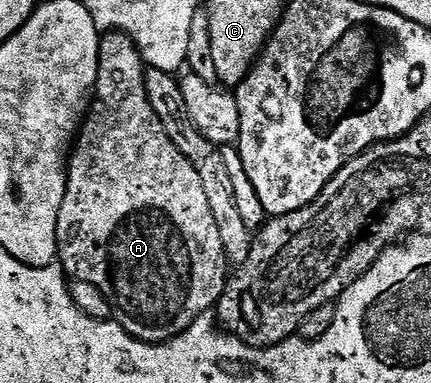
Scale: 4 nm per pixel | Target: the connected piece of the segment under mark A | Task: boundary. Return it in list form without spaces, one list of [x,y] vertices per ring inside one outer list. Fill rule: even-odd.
[[[108,31],[101,36],[98,47],[96,92],[92,98],[88,116],[84,118],[84,124],[80,126],[74,148],[68,159],[66,195],[58,211],[56,252],[59,264],[69,278],[94,283],[94,287],[98,287],[98,291],[106,295],[112,308],[112,317],[131,337],[137,337],[139,341],[159,343],[177,337],[179,333],[190,327],[190,323],[194,323],[194,319],[198,319],[215,306],[217,299],[222,295],[224,285],[228,282],[230,266],[224,258],[222,239],[218,236],[218,223],[214,223],[214,214],[210,211],[210,202],[206,200],[206,190],[202,187],[202,179],[198,179],[198,171],[194,171],[190,159],[186,159],[186,155],[182,155],[182,151],[174,147],[174,143],[170,143],[170,135],[166,135],[166,127],[162,127],[158,115],[154,115],[154,107],[150,107],[150,99],[146,95],[146,83],[144,82],[145,72],[144,56],[138,51],[130,35],[119,31]]]

